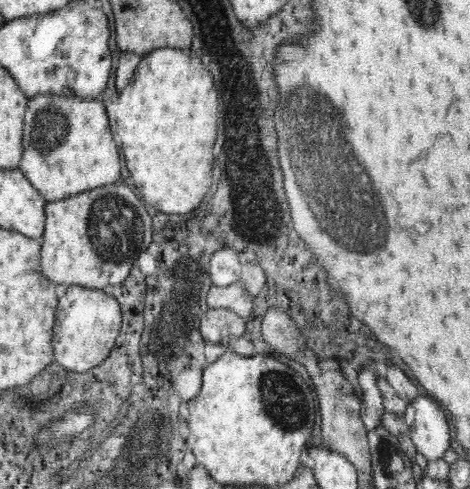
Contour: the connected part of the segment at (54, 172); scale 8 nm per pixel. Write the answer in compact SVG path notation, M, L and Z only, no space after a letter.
M36 94L36 97L28 98L26 109L23 130L24 152L20 158L19 168L46 202L64 200L74 194L114 184L120 178L120 152L114 136L110 133L112 130L108 123L107 111L100 98L85 100L79 96Z

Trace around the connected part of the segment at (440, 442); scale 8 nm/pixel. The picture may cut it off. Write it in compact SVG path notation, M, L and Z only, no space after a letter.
M426 395L411 400L403 413L416 452L424 455L428 463L442 461L450 446L450 430L444 415L439 403Z

